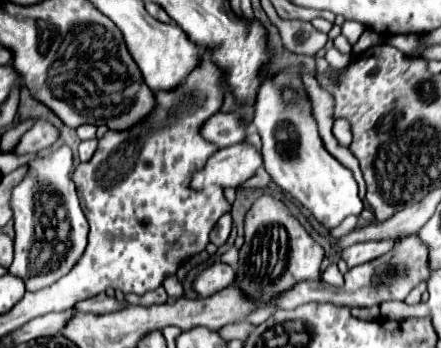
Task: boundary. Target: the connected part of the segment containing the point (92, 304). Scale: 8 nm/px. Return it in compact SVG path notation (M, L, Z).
M100 293L96 297L90 297L86 301L80 301L76 305L78 311L84 311L84 313L96 313L96 315L102 315L102 313L114 313L114 311L120 311L128 305L128 301L118 301L116 297L108 297L106 293Z

